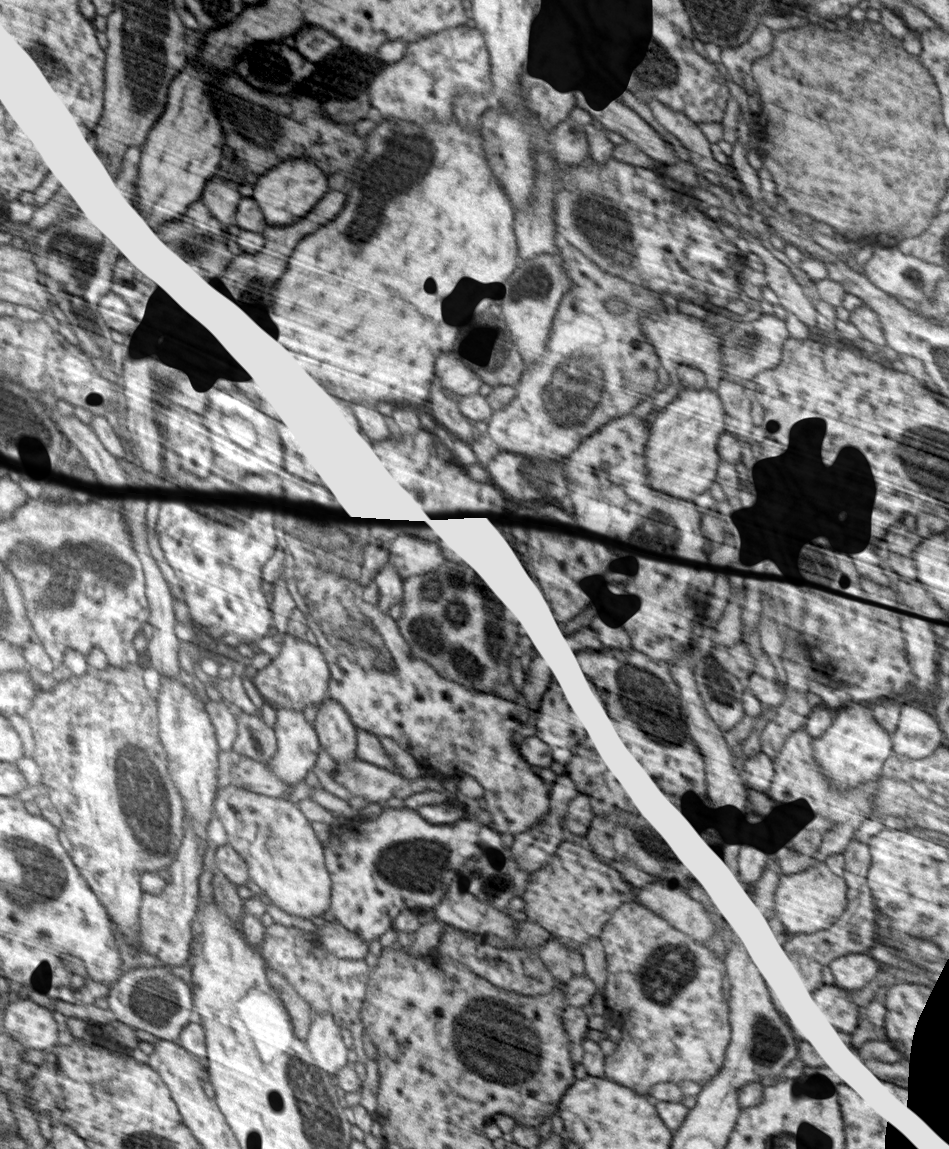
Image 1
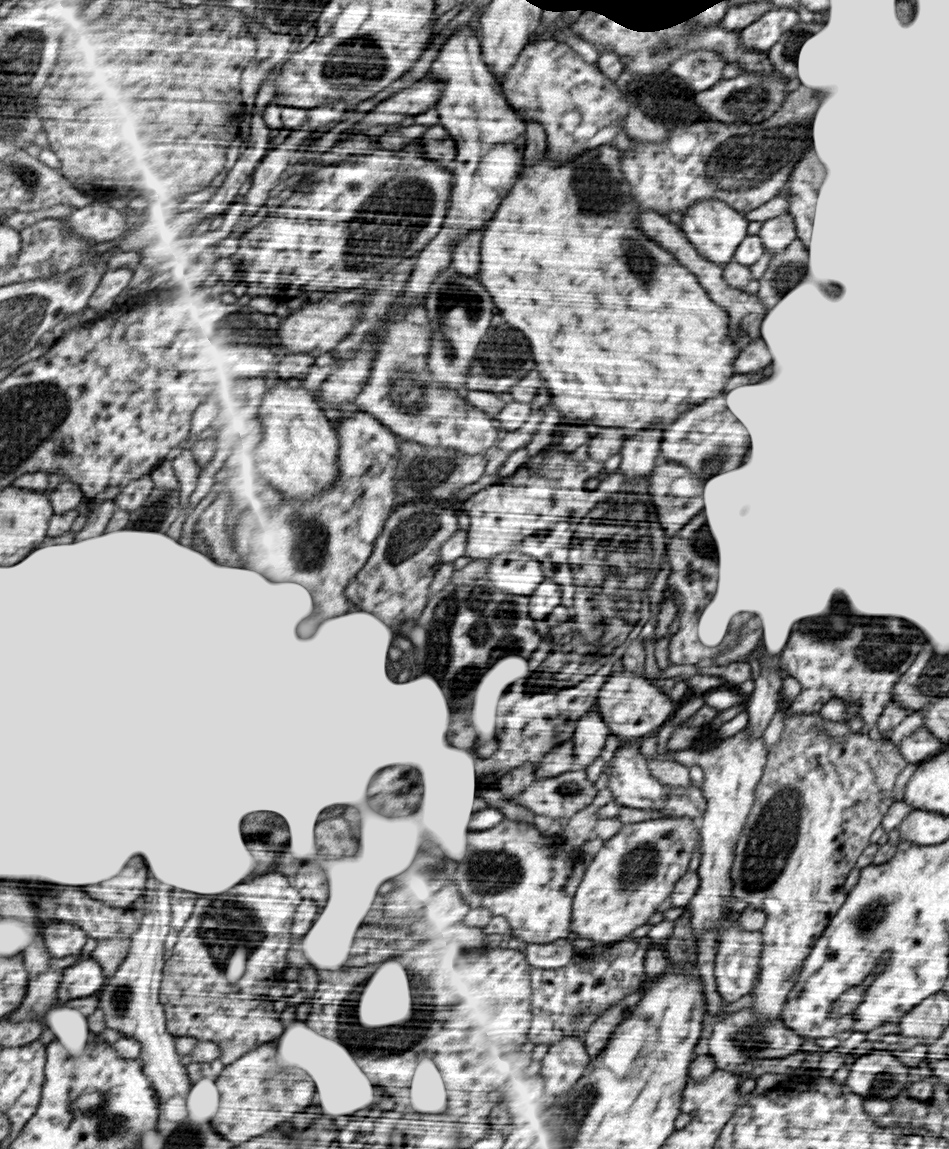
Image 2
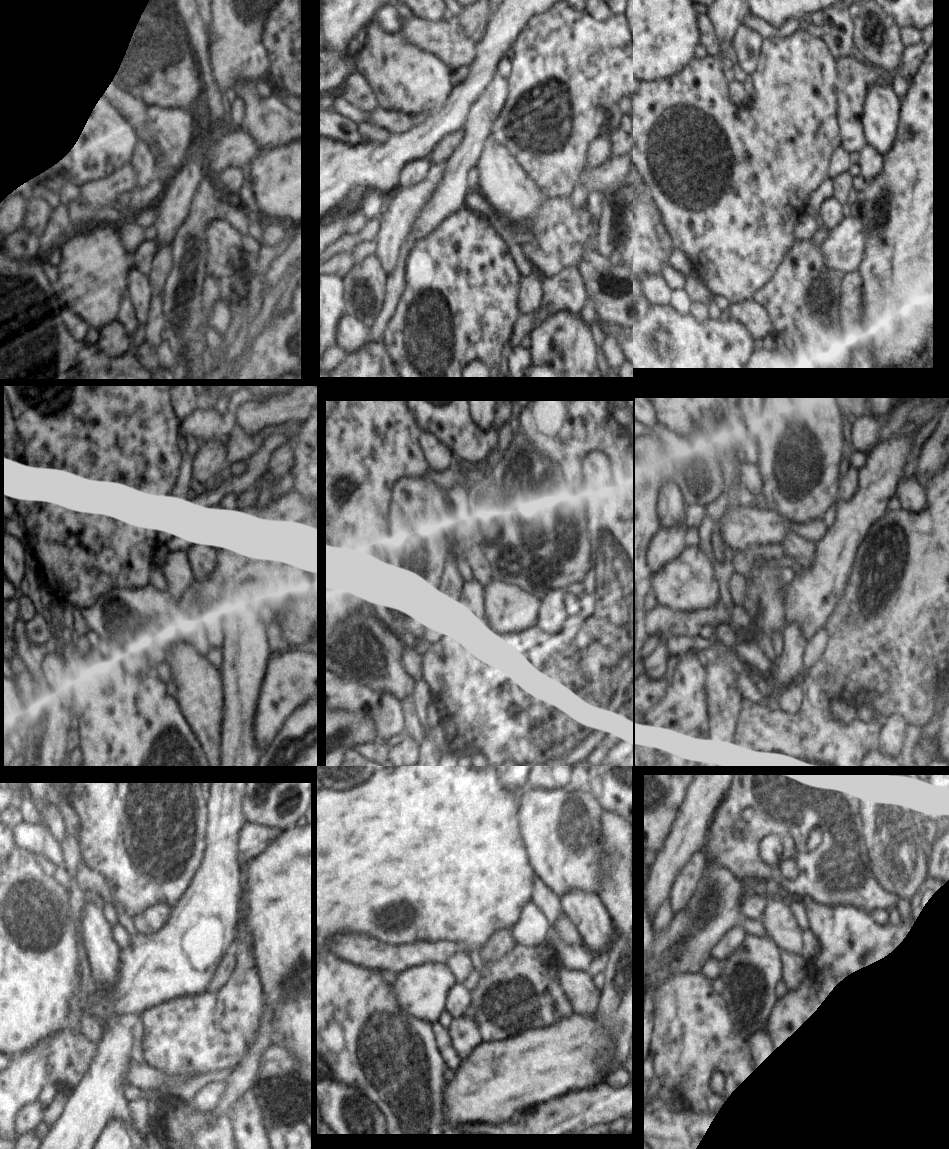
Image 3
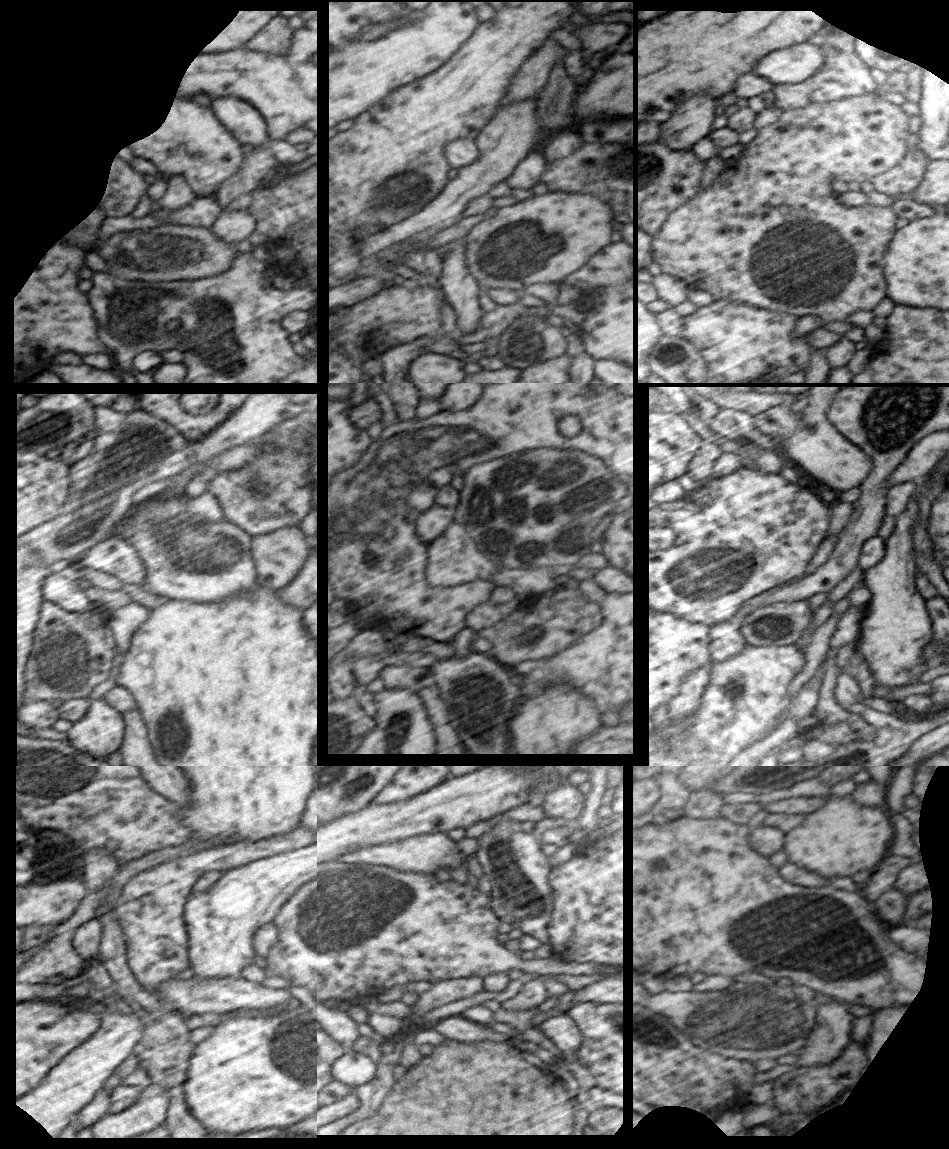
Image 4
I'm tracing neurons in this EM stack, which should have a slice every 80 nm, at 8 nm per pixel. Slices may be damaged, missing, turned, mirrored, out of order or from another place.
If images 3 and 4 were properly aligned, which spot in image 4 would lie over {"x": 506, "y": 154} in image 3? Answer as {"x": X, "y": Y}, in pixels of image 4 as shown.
{"x": 867, "y": 454}

